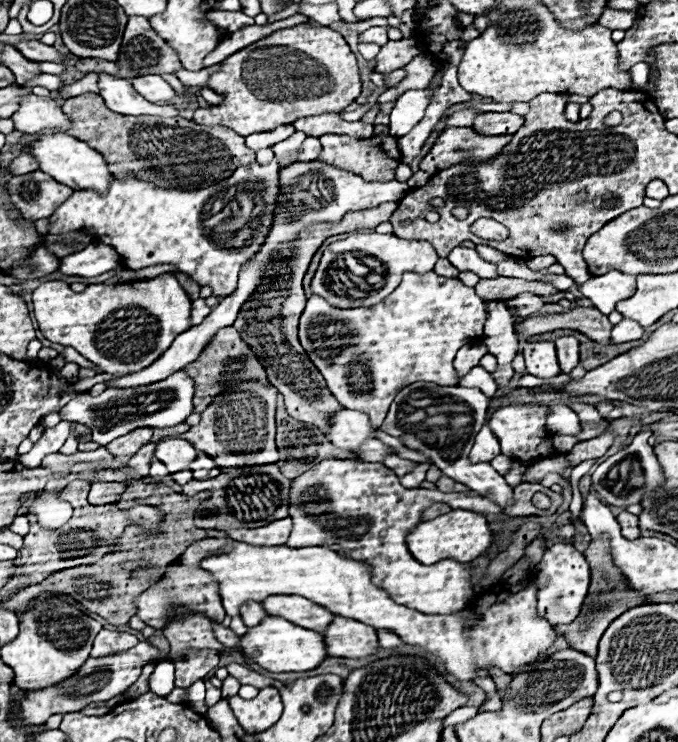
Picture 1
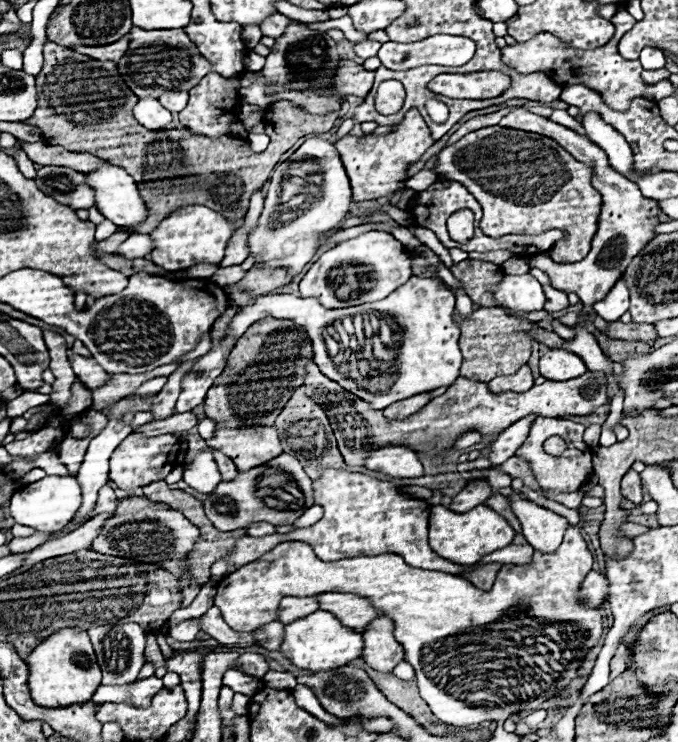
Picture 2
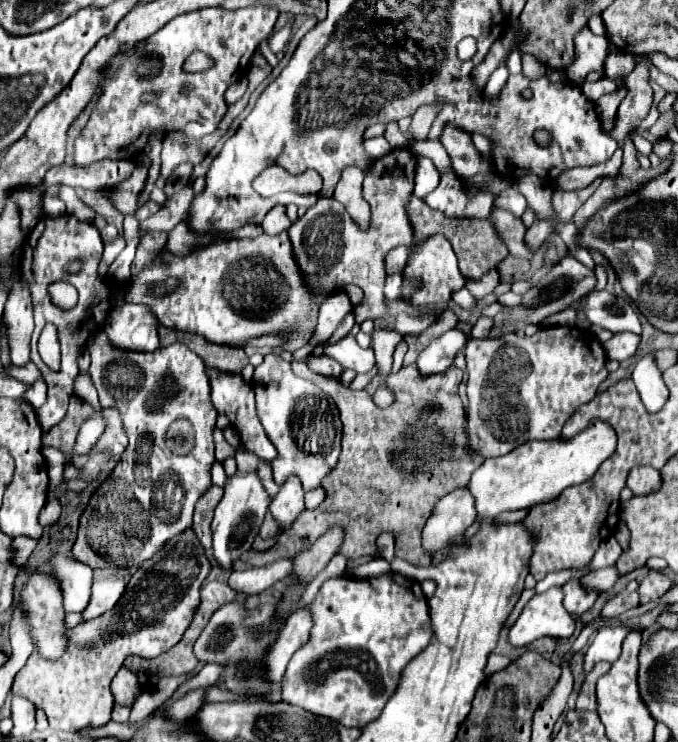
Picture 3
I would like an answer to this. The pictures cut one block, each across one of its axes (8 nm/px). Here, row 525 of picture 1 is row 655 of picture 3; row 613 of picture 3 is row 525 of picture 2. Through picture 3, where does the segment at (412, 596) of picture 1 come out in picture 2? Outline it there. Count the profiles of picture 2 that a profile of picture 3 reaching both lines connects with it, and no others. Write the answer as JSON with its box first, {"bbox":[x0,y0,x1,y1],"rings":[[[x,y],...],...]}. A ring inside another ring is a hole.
{"bbox":[212,468,464,582],"rings":[[[328,468],[318,480],[314,480],[314,498],[316,504],[324,508],[324,516],[320,522],[298,528],[288,534],[270,534],[264,538],[252,538],[244,536],[236,542],[236,548],[222,560],[218,560],[212,566],[212,580],[218,582],[226,574],[238,570],[240,566],[260,558],[272,546],[286,540],[300,540],[308,542],[318,558],[324,560],[340,560],[356,554],[364,556],[376,556],[376,554],[398,554],[402,556],[410,566],[424,568],[424,570],[438,570],[446,574],[462,574],[464,566],[452,564],[444,558],[440,558],[430,546],[428,546],[428,518],[430,518],[430,504],[424,500],[408,498],[398,490],[392,482],[382,482],[364,474],[346,472],[346,470],[334,470]]]}

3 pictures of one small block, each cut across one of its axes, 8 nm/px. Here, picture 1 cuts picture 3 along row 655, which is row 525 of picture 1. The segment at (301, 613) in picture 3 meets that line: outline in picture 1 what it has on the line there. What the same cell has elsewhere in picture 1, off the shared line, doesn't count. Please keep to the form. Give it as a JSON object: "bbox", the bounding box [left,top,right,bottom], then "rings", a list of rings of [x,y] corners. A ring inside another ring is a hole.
{"bbox":[228,518,292,546],"rings":[[[282,518],[282,520],[270,522],[268,526],[262,526],[262,528],[228,530],[228,536],[232,540],[256,544],[256,546],[280,546],[288,540],[290,530],[292,530],[292,518]]]}

